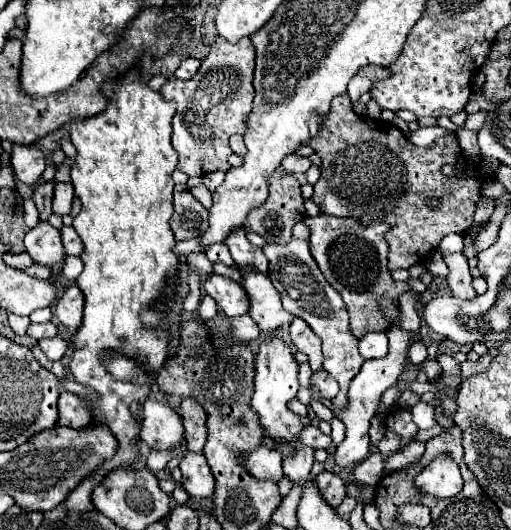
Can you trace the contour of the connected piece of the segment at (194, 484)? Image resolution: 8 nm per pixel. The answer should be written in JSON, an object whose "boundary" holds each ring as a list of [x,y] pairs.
{"boundary":[[[186,453],[186,457],[180,463],[182,471],[182,483],[186,491],[192,497],[212,497],[214,495],[214,475],[206,463],[206,457],[202,453]]]}

